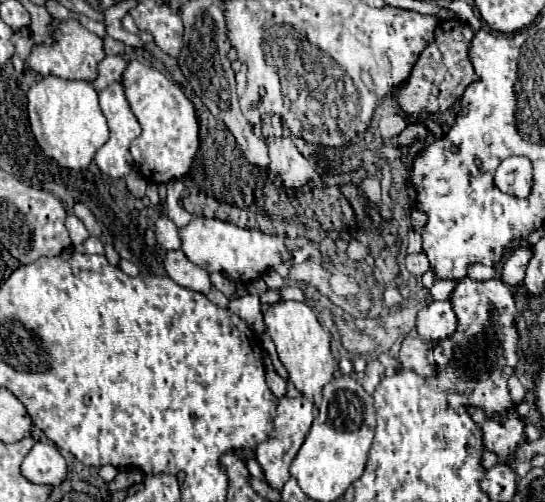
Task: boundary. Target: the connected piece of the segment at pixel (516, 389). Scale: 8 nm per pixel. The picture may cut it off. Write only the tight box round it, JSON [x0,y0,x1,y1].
[508,376,526,406]

